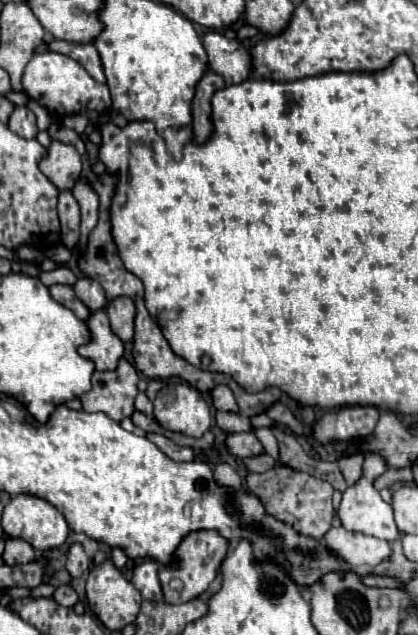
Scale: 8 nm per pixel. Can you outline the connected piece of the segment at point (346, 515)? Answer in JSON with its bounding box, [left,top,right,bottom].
[337,451,399,541]

